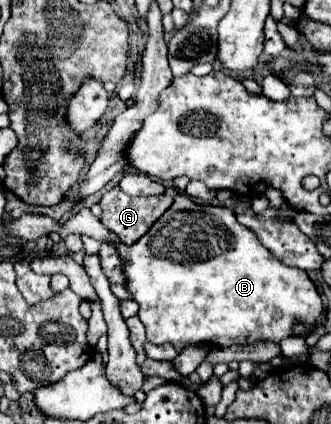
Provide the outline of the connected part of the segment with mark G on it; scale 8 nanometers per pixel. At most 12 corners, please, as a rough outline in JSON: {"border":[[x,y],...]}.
{"border":[[113,187],[101,223],[133,245],[171,207],[169,195],[129,197]]}

